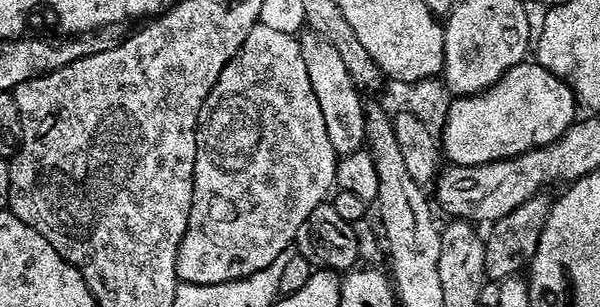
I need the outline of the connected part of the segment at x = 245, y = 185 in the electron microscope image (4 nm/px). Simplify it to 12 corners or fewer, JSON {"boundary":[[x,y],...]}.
{"boundary":[[263,23],[197,123],[177,279],[267,270],[339,157],[296,35]]}

